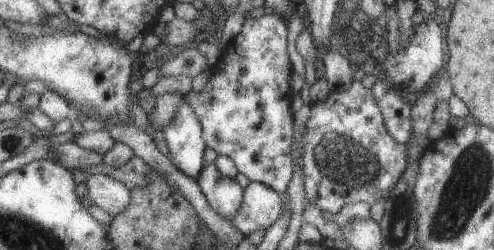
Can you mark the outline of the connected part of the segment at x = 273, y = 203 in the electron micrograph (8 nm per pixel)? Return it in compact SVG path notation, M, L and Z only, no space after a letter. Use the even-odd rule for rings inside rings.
M249 181L243 188L242 202L240 208L228 222L241 234L252 234L260 228L265 230L281 215L282 206L281 194L265 184Z

